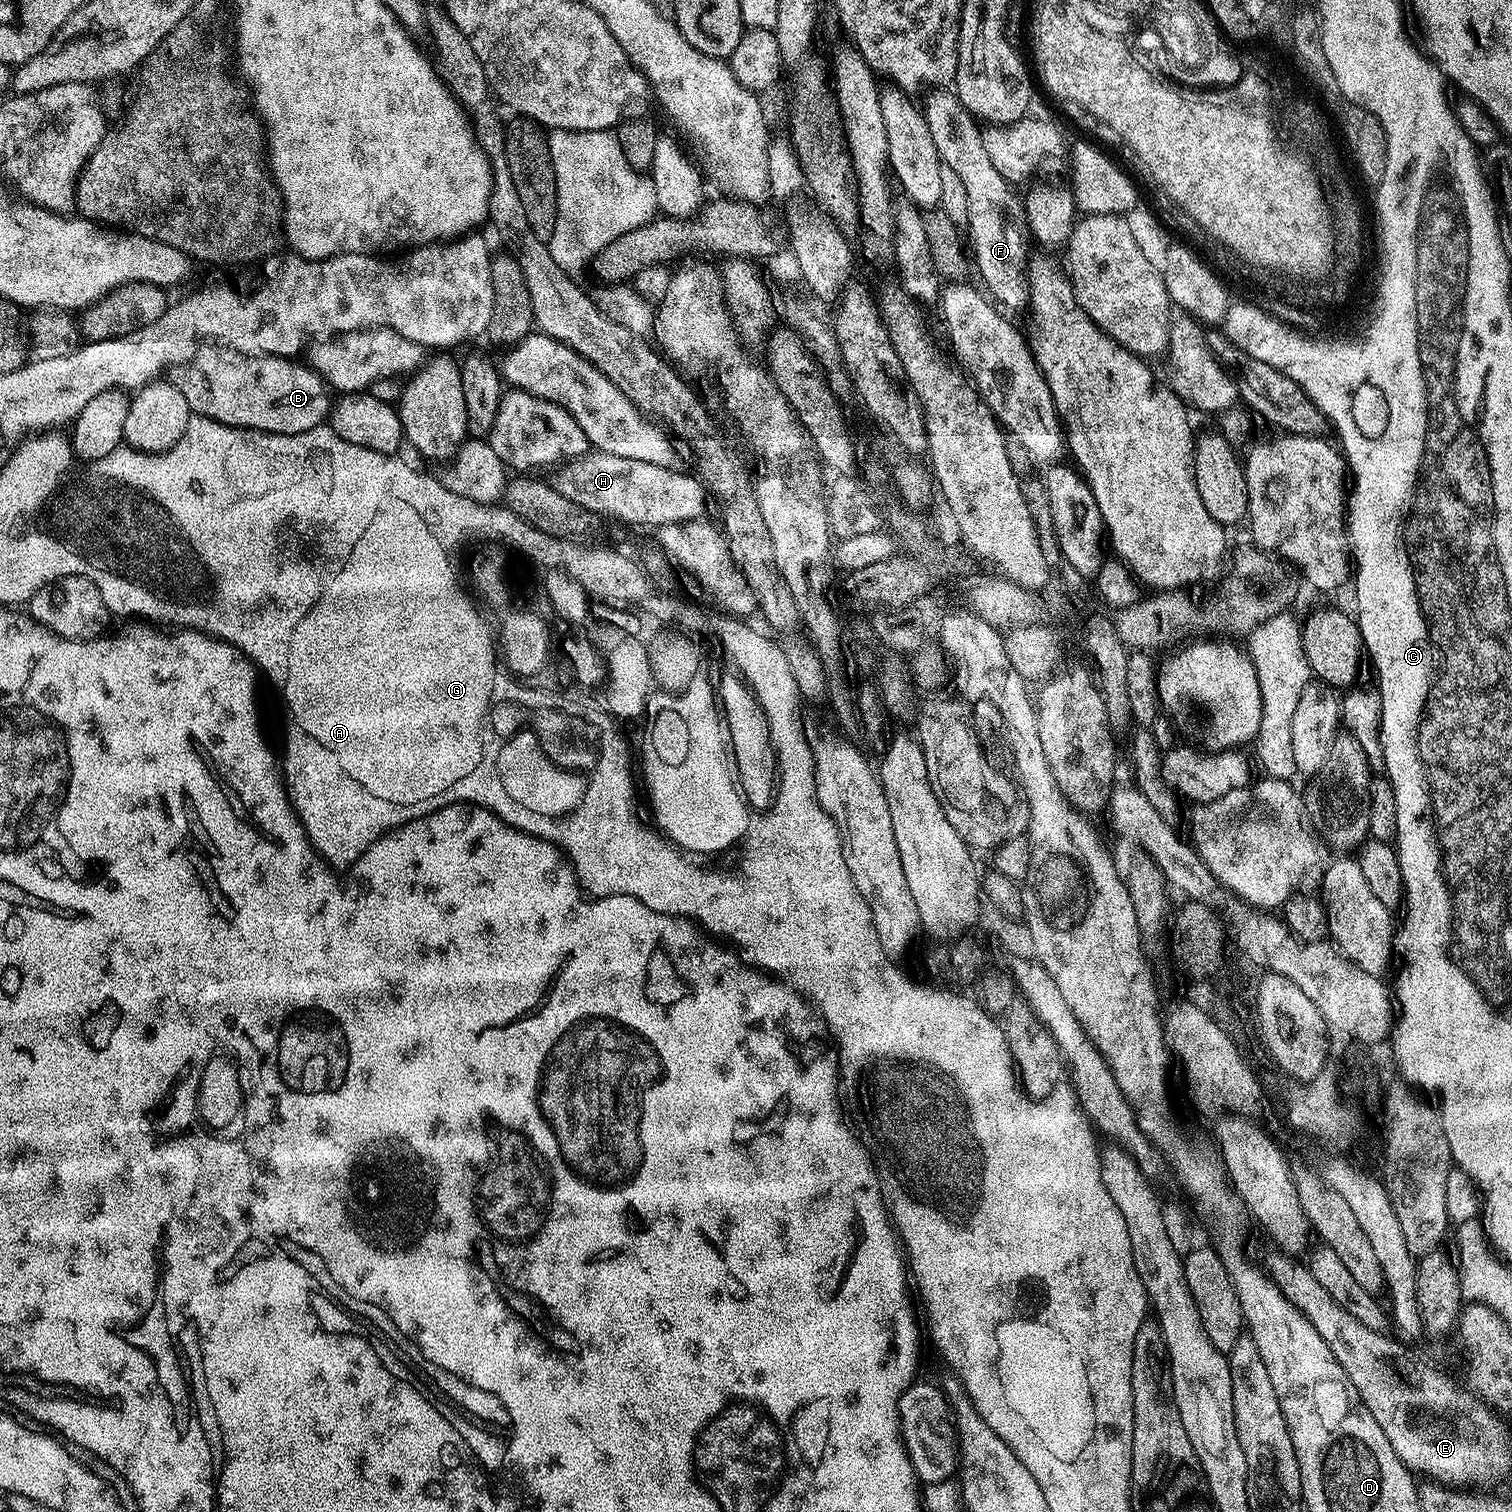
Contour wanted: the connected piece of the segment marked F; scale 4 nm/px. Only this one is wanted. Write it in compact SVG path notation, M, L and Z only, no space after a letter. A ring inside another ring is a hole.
M936 90L929 96L932 97L929 98L928 105L923 105L922 111L930 126L930 134L934 137L934 146L938 146L941 161L959 175L959 179L966 190L966 202L962 207L962 212L968 215L966 240L970 245L971 255L974 257L975 271L977 273L980 271L987 295L1001 309L1009 310L1008 308L1024 307L1027 309L1030 304L1030 255L1028 256L1030 233L1028 231L1028 219L1024 213L1024 201L1019 195L1016 197L1012 193L1015 192L1013 185L1009 184L1002 174L998 174L997 167L993 165L989 152L985 149L981 125L976 117L966 110L966 106L962 106L962 102L957 98L955 91Z

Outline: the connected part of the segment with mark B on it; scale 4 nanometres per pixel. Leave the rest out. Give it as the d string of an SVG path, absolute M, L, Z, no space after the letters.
M208 346L196 359L175 369L174 383L182 390L186 406L198 416L205 416L227 428L249 428L274 434L302 434L311 428L321 427L329 419L334 408L329 385L315 367L307 368L296 358L287 356L247 356L234 351L231 346Z

